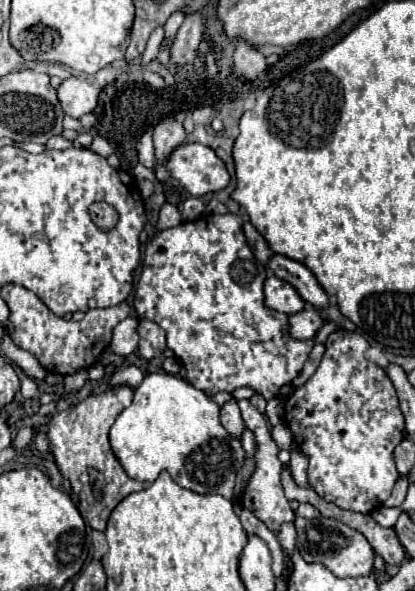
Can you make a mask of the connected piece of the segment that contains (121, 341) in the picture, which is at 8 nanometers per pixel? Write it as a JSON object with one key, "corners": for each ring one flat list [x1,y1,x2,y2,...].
{"corners":[[128,317,116,325,112,341,110,341,112,353,116,353,120,357,128,357,130,353,136,351,136,347,138,347,136,327,138,327,138,319,134,319,134,317]]}

